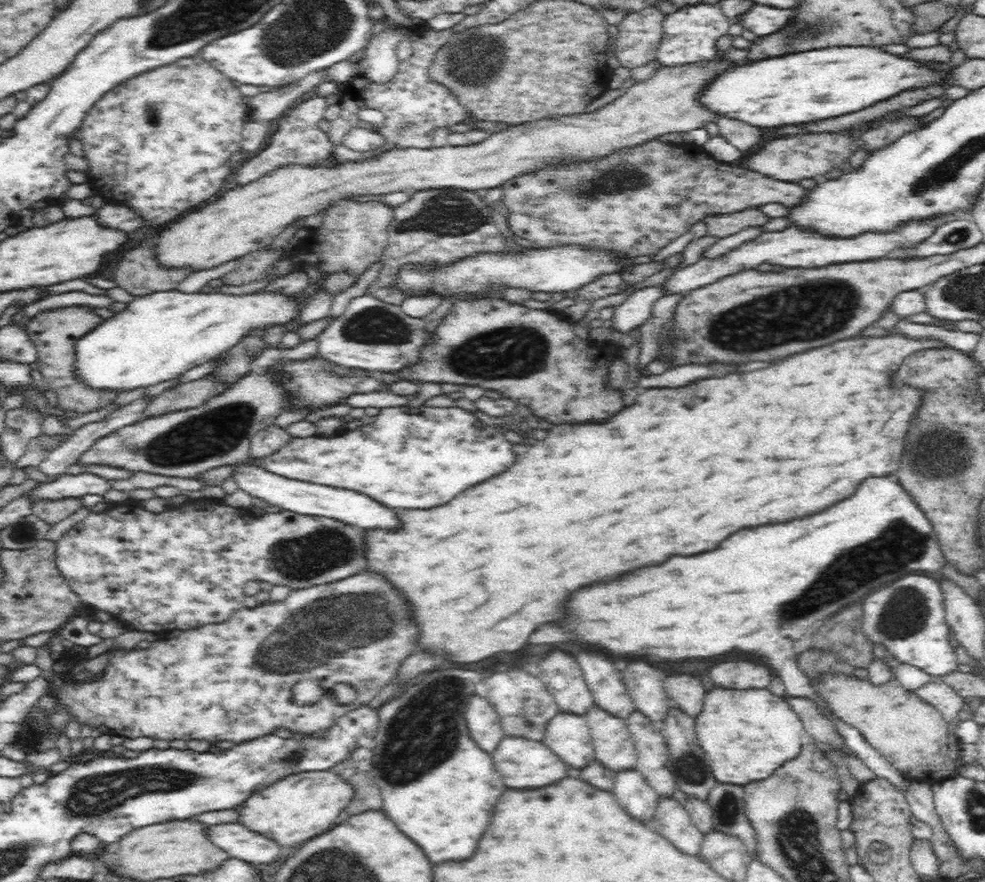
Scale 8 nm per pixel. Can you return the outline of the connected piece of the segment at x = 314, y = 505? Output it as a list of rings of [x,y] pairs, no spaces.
[[[248,463],[236,464],[236,472],[232,474],[232,477],[237,482],[238,488],[248,494],[296,514],[332,518],[346,525],[360,528],[364,532],[374,530],[398,532],[404,528],[404,522],[401,520],[400,513],[396,513],[396,509],[388,507],[360,491],[290,480],[268,472],[262,466],[251,466]]]

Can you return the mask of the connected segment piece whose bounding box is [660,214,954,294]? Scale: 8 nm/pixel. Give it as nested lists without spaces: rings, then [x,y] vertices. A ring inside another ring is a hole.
[[[939,216],[934,220],[926,222],[910,222],[907,226],[902,226],[896,233],[888,235],[861,235],[856,239],[826,239],[826,236],[814,235],[814,233],[800,233],[798,229],[787,228],[781,232],[763,232],[758,238],[750,240],[728,253],[718,256],[718,258],[704,258],[690,266],[680,268],[660,285],[668,289],[669,294],[687,292],[697,288],[702,288],[708,284],[718,282],[728,275],[736,275],[745,271],[756,271],[760,264],[771,264],[772,266],[784,266],[784,268],[801,267],[826,267],[834,264],[850,262],[867,262],[880,260],[890,252],[895,252],[899,248],[916,246],[932,236],[938,225],[953,220],[954,216]]]

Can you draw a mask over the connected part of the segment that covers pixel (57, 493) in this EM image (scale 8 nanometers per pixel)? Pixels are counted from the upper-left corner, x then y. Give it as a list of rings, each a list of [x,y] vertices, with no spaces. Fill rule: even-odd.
[[[86,472],[64,474],[58,476],[50,483],[38,483],[38,486],[27,494],[30,497],[34,497],[34,500],[80,498],[81,496],[88,496],[88,494],[98,494],[98,496],[104,497],[112,490],[112,482],[110,480]]]

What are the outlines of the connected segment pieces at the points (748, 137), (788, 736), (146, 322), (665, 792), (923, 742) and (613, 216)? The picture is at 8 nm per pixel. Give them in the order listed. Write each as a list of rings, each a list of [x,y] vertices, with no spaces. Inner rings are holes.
[[[720,118],[716,122],[716,126],[720,128],[717,136],[726,140],[728,144],[741,152],[751,149],[750,146],[760,142],[764,135],[762,130],[758,130],[756,126],[750,126],[742,120],[736,120],[736,118]]]
[[[713,688],[706,692],[702,713],[696,718],[699,746],[705,752],[708,765],[716,781],[724,785],[746,786],[752,782],[767,781],[786,762],[794,760],[802,745],[803,723],[782,696],[764,690],[722,690]]]
[[[260,289],[252,294],[242,294],[242,296],[221,294],[220,292],[216,293],[214,291],[210,293],[198,292],[194,294],[182,294],[182,292],[176,292],[176,290],[172,290],[172,292],[160,292],[160,294],[147,294],[147,296],[138,297],[128,303],[126,310],[118,312],[116,316],[109,318],[102,326],[98,326],[96,330],[92,330],[90,334],[86,334],[82,340],[76,342],[76,371],[79,372],[79,378],[87,380],[89,386],[97,390],[124,390],[126,392],[132,389],[160,384],[161,382],[178,379],[186,375],[189,372],[188,370],[192,370],[205,362],[220,358],[220,356],[223,356],[228,350],[234,348],[236,344],[240,344],[246,336],[250,336],[252,332],[258,332],[258,330],[275,331],[280,326],[293,324],[294,321],[298,321],[301,318],[306,308],[307,302],[302,300],[302,296],[287,296],[287,294],[282,293],[282,291],[272,291],[268,289]]]
[[[638,712],[625,722],[637,751],[634,769],[642,774],[660,799],[670,798],[677,785],[668,768],[671,757],[659,727]]]
[[[830,674],[821,682],[812,682],[812,685],[820,691],[820,695],[824,697],[824,701],[828,703],[828,707],[847,724],[854,726],[864,739],[868,742],[872,749],[875,749],[880,757],[886,759],[896,770],[902,772],[910,780],[920,780],[923,777],[932,777],[938,779],[950,779],[959,775],[961,760],[958,760],[958,750],[946,750],[950,746],[958,746],[954,744],[954,736],[949,724],[944,721],[937,708],[920,700],[914,692],[906,690],[898,680],[891,679],[882,686],[874,686],[867,679],[858,679],[850,677],[846,674]]]
[[[652,139],[631,147],[622,147],[595,159],[558,161],[538,170],[519,174],[501,186],[502,201],[508,209],[507,222],[518,240],[532,240],[540,248],[556,242],[588,242],[584,246],[613,250],[631,256],[658,253],[673,240],[684,236],[705,215],[721,215],[758,208],[764,204],[782,204],[786,208],[799,203],[807,191],[799,183],[782,182],[756,171],[717,161],[698,145],[665,144]]]

